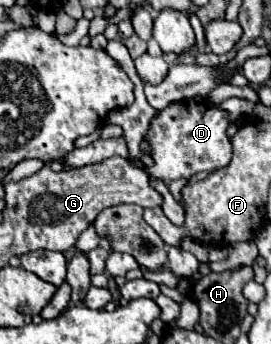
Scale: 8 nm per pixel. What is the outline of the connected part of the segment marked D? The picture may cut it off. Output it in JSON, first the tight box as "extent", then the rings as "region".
{"extent":[146,97,232,181],"region":[[[206,97],[190,99],[184,103],[170,103],[166,109],[160,111],[158,117],[152,119],[150,131],[146,135],[152,145],[150,155],[154,159],[154,167],[146,171],[156,179],[174,181],[182,177],[188,179],[200,171],[214,171],[226,167],[232,159],[232,143],[226,137],[226,129],[226,113],[218,105],[212,105]]]}

